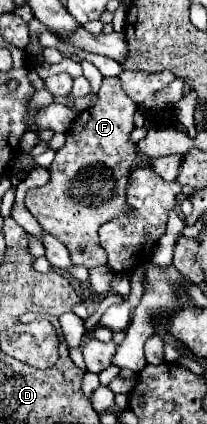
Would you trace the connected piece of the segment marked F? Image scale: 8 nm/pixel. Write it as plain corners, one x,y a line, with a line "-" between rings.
104,78
98,92
98,104
80,112
66,132
66,144
56,152
48,168
50,182
26,192
26,208
48,234
64,242
76,266
104,266
106,254
98,242
98,228
114,218
134,214
126,202
128,176
138,158
136,142
130,140
134,112
136,104
124,94
120,78

